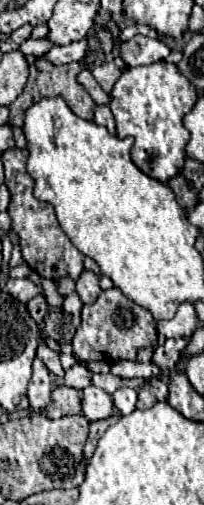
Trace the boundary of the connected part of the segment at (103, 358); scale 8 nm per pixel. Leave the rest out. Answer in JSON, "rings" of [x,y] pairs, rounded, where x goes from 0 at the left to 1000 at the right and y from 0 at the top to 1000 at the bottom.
{"rings":[[[578,570],[500,574],[461,602],[402,610],[392,646],[363,657],[353,689],[363,701],[422,717],[490,713],[490,717],[569,717],[569,713],[657,713],[686,689],[716,689],[765,669],[765,646],[745,622],[647,594],[627,594]]]}

